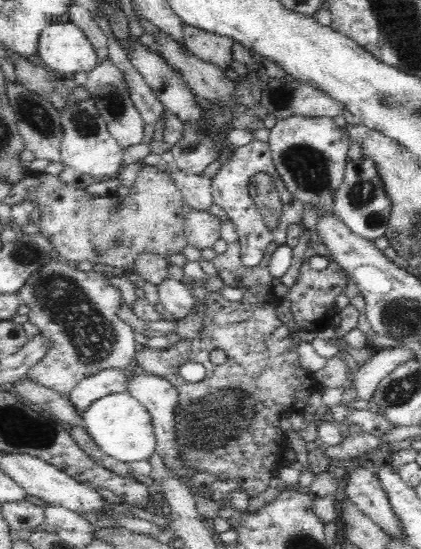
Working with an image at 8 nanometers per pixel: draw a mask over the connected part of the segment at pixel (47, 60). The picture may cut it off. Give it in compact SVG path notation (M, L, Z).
M64 20L43 28L36 47L36 60L63 80L98 65L96 51L85 32Z

